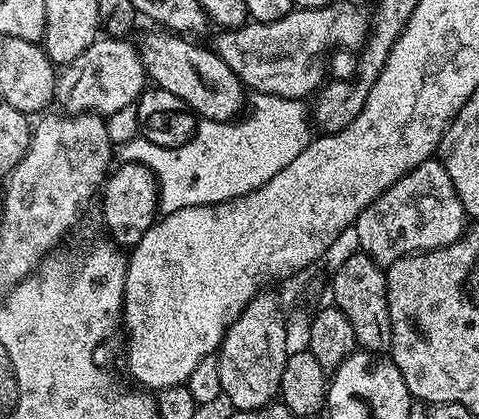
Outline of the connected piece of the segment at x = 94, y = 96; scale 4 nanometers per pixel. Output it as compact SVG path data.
M111 36L97 38L94 44L90 44L90 48L86 48L86 52L82 52L82 56L78 56L78 60L63 67L56 83L55 101L64 106L72 106L73 115L91 112L108 116L114 110L112 98L132 100L143 94L146 89L144 60L140 57L139 49L130 43Z

